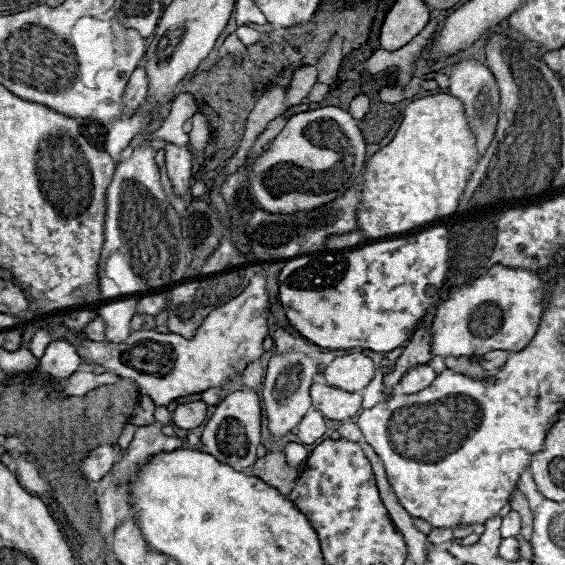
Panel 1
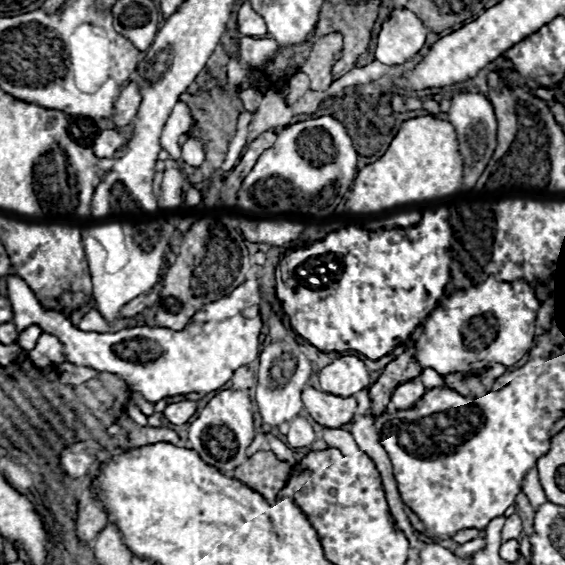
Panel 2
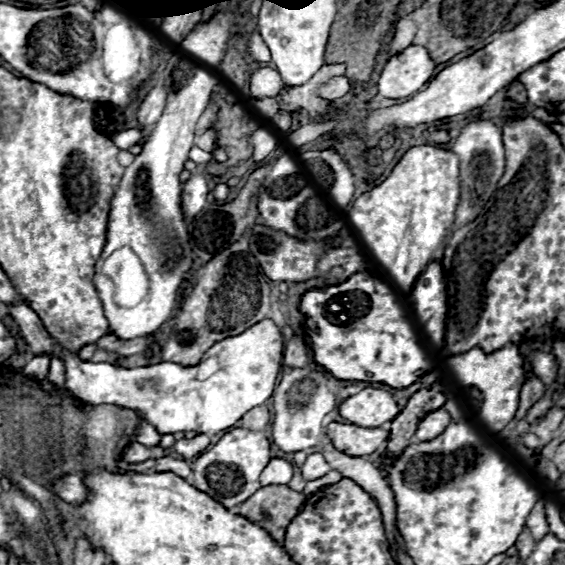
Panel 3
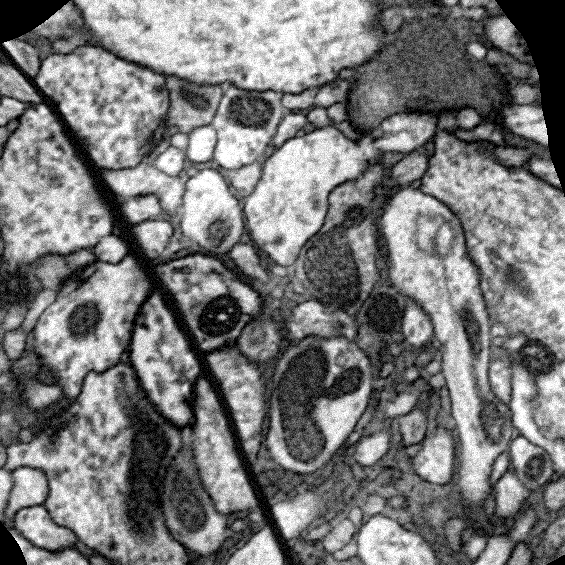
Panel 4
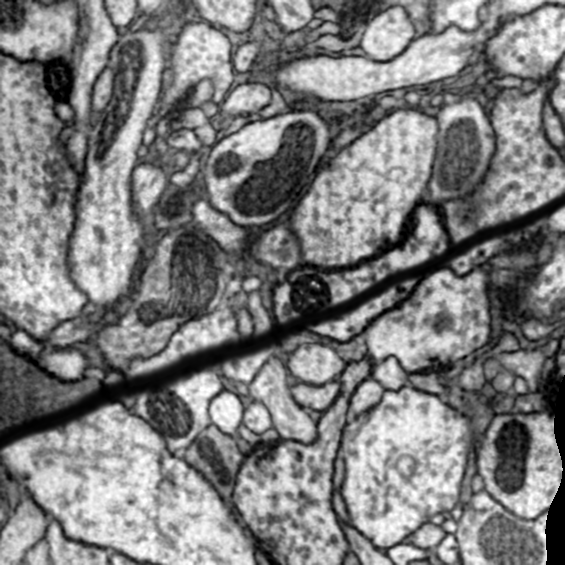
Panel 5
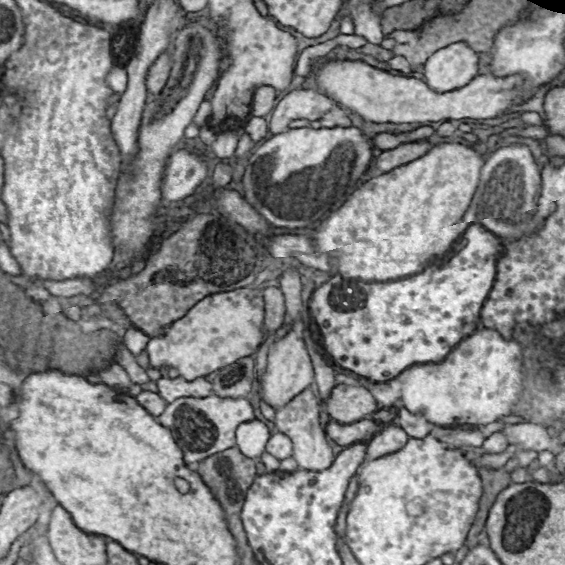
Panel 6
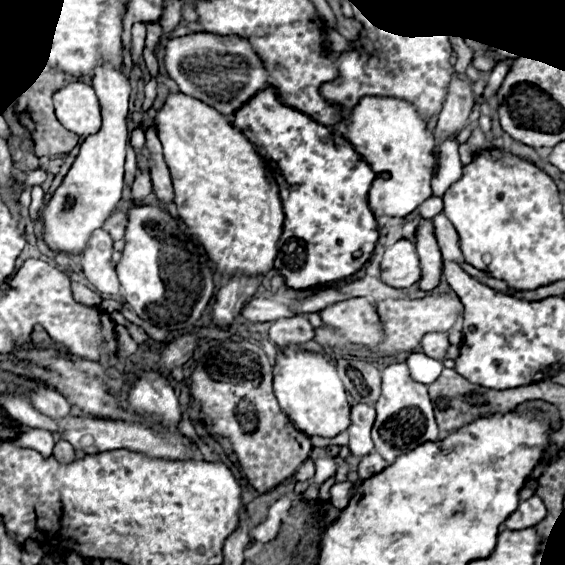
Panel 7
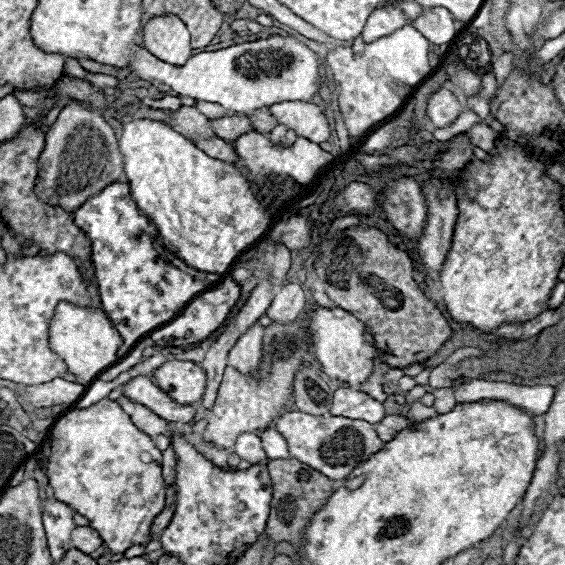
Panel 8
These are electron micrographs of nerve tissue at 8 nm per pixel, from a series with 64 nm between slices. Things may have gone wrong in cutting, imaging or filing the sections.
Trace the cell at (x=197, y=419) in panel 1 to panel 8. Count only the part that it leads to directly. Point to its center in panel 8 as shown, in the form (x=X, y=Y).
(x=347, y=403)

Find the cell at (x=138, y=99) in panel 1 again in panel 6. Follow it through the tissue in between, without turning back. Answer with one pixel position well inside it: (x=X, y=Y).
(x=157, y=78)

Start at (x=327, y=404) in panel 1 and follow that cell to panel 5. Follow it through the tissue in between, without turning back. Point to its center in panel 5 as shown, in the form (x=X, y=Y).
(x=311, y=397)

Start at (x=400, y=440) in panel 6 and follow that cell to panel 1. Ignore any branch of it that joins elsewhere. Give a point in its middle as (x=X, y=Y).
(x=419, y=378)

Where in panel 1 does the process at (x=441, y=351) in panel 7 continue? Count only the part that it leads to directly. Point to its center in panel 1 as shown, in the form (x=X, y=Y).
(x=313, y=426)

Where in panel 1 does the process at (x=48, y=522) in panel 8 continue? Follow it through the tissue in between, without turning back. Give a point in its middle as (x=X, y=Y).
(x=510, y=551)

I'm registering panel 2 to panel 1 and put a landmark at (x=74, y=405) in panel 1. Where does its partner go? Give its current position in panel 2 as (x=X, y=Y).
(x=63, y=399)

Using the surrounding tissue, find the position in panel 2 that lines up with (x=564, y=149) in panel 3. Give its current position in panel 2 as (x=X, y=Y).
(x=557, y=126)

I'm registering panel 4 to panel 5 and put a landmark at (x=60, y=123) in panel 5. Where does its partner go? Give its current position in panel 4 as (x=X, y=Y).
(x=520, y=325)

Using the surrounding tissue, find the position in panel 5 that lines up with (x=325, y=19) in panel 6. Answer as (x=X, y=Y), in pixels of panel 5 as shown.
(x=253, y=11)

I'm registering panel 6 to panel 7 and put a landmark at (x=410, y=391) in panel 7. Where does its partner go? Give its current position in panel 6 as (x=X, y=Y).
(x=229, y=431)

